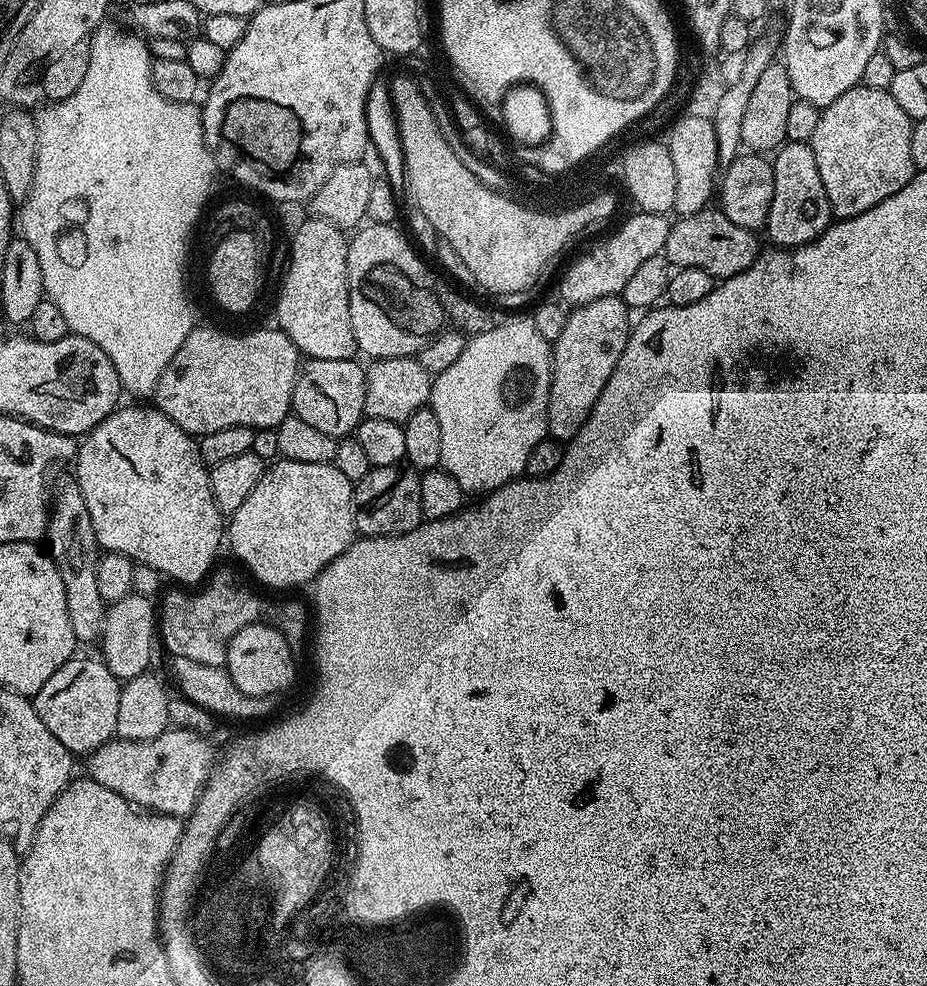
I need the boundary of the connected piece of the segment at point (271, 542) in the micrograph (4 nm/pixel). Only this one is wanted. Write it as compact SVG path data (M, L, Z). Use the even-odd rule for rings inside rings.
M283 458L277 459L265 467L262 478L258 478L258 486L254 486L254 490L250 490L250 498L246 498L246 502L242 502L242 506L238 506L238 510L231 513L226 524L227 547L229 544L233 554L252 571L253 578L268 588L296 588L299 584L311 585L320 575L320 571L330 562L334 562L334 558L338 558L352 545L353 540L357 539L356 523L352 517L353 487L353 481L348 480L346 474L342 474L342 470L338 470L333 463L319 464L318 462L294 462Z

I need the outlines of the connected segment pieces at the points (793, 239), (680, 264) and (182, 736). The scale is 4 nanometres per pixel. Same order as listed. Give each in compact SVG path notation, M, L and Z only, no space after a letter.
M791 142L781 144L771 157L771 162L774 198L770 202L766 233L776 248L801 248L803 244L817 240L834 220L826 190L822 187L822 178L818 174L818 162L814 162L811 143Z
M709 206L698 214L681 216L669 227L666 234L666 246L662 255L668 259L673 269L697 268L706 270L713 281L729 280L734 274L742 274L756 261L758 247L749 229L734 226L726 214Z
M169 726L158 738L121 740L113 738L87 757L87 775L94 782L114 790L128 804L140 810L151 810L161 816L192 815L208 777L214 767L212 748L205 737L190 730Z

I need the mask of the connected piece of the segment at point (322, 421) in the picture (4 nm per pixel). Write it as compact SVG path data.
M359 359L314 360L301 367L292 387L292 412L310 426L337 438L348 438L355 433L360 421L365 419L366 402L365 365Z

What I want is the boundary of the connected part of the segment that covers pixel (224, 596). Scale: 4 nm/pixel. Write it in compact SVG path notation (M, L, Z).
M228 568L222 569L221 572L213 571L207 577L206 583L195 590L185 590L180 586L173 587L173 589L173 592L165 591L159 601L161 604L158 604L158 640L161 645L164 643L165 650L170 654L169 657L190 658L194 662L202 662L202 666L221 666L227 661L228 643L234 638L234 634L238 634L242 626L251 624L269 624L272 628L278 629L293 650L300 650L304 639L307 636L309 639L309 609L307 612L296 600L288 600L283 604L280 600L267 600L266 597L251 592Z

